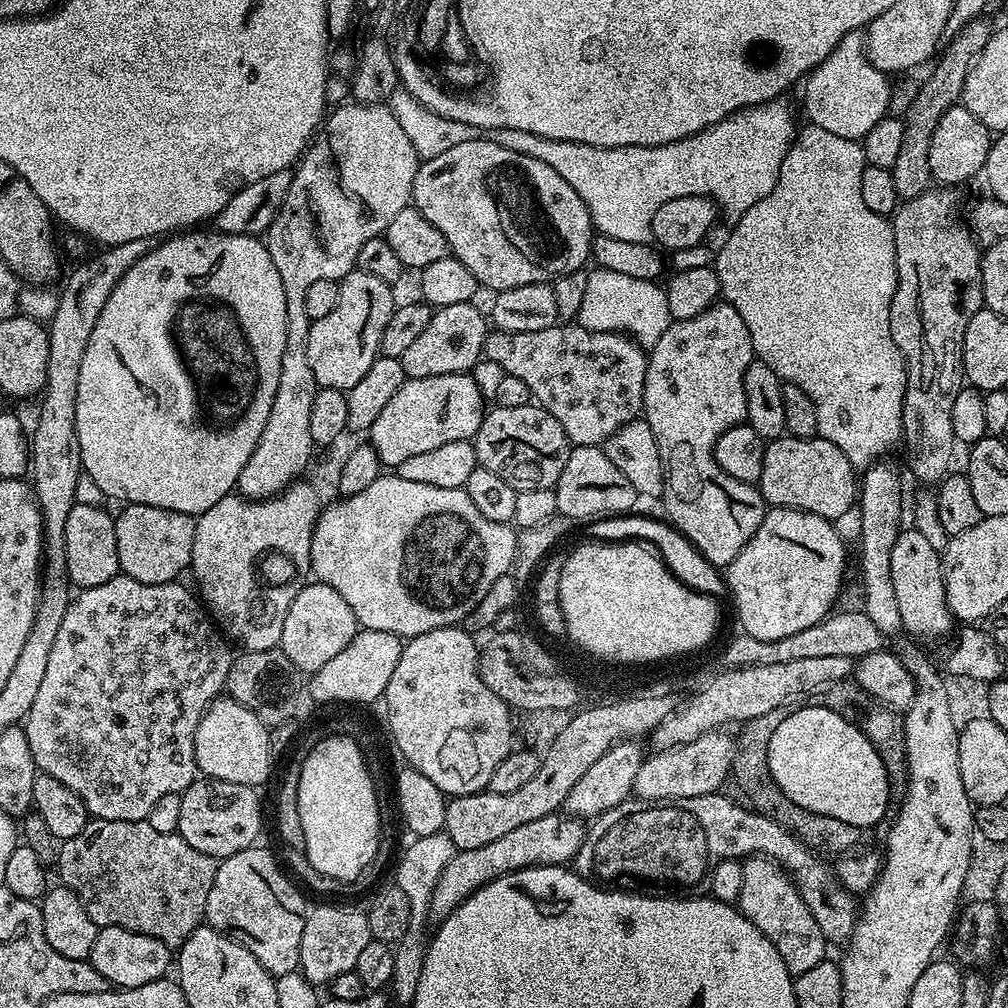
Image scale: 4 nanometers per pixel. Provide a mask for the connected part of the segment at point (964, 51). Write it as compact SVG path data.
M984 18L966 21L951 33L950 39L943 45L936 69L924 80L924 85L916 92L916 97L908 104L908 113L902 116L904 121L904 137L898 158L891 168L897 197L901 201L913 200L929 191L933 183L932 167L930 166L930 142L934 138L934 130L946 114L946 110L961 103L964 94L964 83L968 72L976 65L980 53L984 51L986 42L992 37L993 25L988 25Z

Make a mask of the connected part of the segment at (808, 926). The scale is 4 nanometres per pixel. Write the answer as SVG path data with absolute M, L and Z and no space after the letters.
M759 854L747 857L743 866L742 894L738 901L740 913L754 922L754 926L758 926L758 930L762 930L770 942L774 942L774 950L782 954L782 962L786 962L793 977L805 974L806 970L824 962L824 935L822 930L818 930L818 922L814 922L810 906L806 906L799 890L792 883L792 877L775 860Z

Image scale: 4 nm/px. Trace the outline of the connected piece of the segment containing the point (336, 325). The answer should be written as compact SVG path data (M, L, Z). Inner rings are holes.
M359 270L343 273L339 285L338 306L334 306L330 314L312 321L306 338L306 358L319 387L333 388L346 394L381 355L380 343L398 307L398 299L392 293L393 285Z

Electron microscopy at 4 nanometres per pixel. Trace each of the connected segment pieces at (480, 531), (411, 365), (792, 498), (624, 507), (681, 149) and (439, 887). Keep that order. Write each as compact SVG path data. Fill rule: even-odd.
M381 474L377 480L370 482L370 486L366 486L366 490L362 490L358 494L349 496L347 498L337 499L337 504L332 504L321 511L319 518L316 519L316 525L314 526L314 534L312 535L312 541L310 542L310 562L312 563L312 576L315 577L317 581L326 586L330 586L334 590L338 590L338 594L342 594L342 598L346 598L346 606L350 606L350 610L354 610L354 618L356 619L357 625L361 629L369 628L370 630L386 630L390 634L401 638L411 638L417 636L418 634L426 634L430 630L438 630L439 628L454 628L463 625L464 620L467 616L481 602L486 598L486 594L490 594L490 586L494 586L494 582L498 582L498 578L509 575L513 568L515 562L516 554L516 537L517 529L513 527L511 523L499 524L494 522L490 518L486 518L486 514L482 514L478 510L478 506L474 506L474 502L470 502L470 494L464 488L455 488L454 490L442 490L438 486L425 486L422 482L406 482L406 478L395 474Z
M454 302L454 306L435 309L418 339L399 356L407 379L434 378L434 374L471 373L472 367L485 355L484 343L490 333L490 324L472 302Z
M787 434L779 436L776 440L767 441L764 457L762 458L762 478L758 485L765 501L769 505L777 508L796 508L799 512L809 512L810 514L818 514L823 520L830 520L833 522L839 521L839 516L844 516L848 511L853 511L854 505L858 500L858 472L852 463L846 458L846 454L842 454L842 450L838 450L838 446L834 446L834 442L825 440L823 436L817 434L814 436L789 436Z
M575 445L566 458L566 466L562 466L562 474L556 483L558 498L557 513L569 516L574 522L592 520L595 516L619 518L631 513L638 501L638 493L630 486L630 478L606 458L603 447L597 445Z
M777 98L764 104L756 104L753 108L741 108L698 134L662 146L603 148L588 146L586 142L562 142L558 138L542 138L542 134L509 128L491 129L490 139L498 146L506 146L506 150L514 150L514 154L526 154L526 158L538 158L538 162L546 162L546 166L552 167L560 177L566 178L566 182L574 186L578 198L586 202L593 229L599 235L618 238L618 242L652 244L654 214L674 198L706 196L723 215L725 212L729 216L729 221L735 222L742 218L742 214L746 214L746 210L750 210L750 206L754 206L754 202L762 202L762 198L766 198L766 194L774 190L780 177L782 162L792 149L792 142L798 131L798 124L792 121L792 112L784 102Z
M553 814L546 818L537 818L534 822L526 822L515 830L509 830L503 838L490 842L490 846L478 846L478 850L465 852L457 851L442 870L437 885L434 887L431 915L436 918L449 916L469 894L507 872L543 864L567 865L578 854L585 833L585 825L577 817Z

